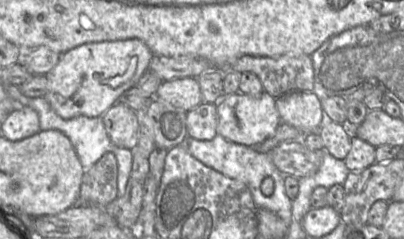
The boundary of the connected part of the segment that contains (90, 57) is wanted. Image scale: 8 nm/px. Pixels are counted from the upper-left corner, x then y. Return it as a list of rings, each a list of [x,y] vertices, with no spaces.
[[[138,38],[81,44],[64,52],[56,66],[45,75],[48,85],[44,97],[52,109],[64,119],[77,116],[102,117],[126,90],[136,86],[141,76],[149,70],[152,57],[152,51]]]

